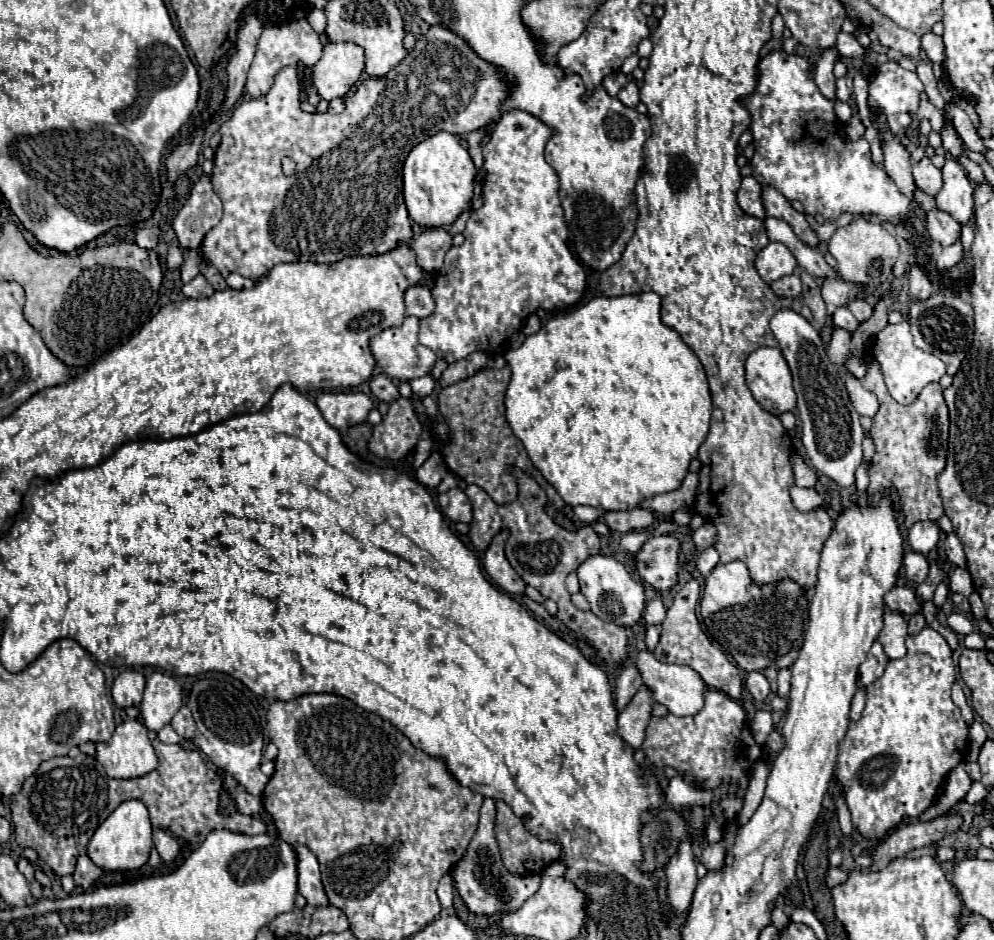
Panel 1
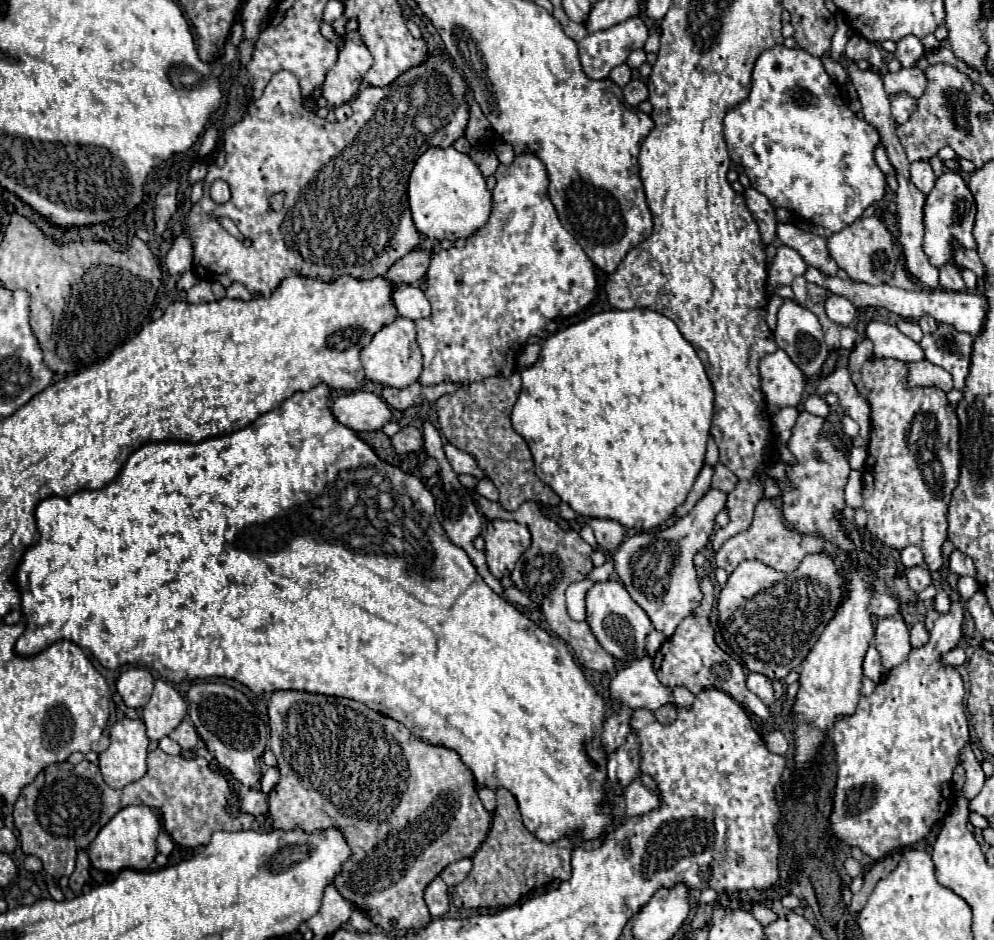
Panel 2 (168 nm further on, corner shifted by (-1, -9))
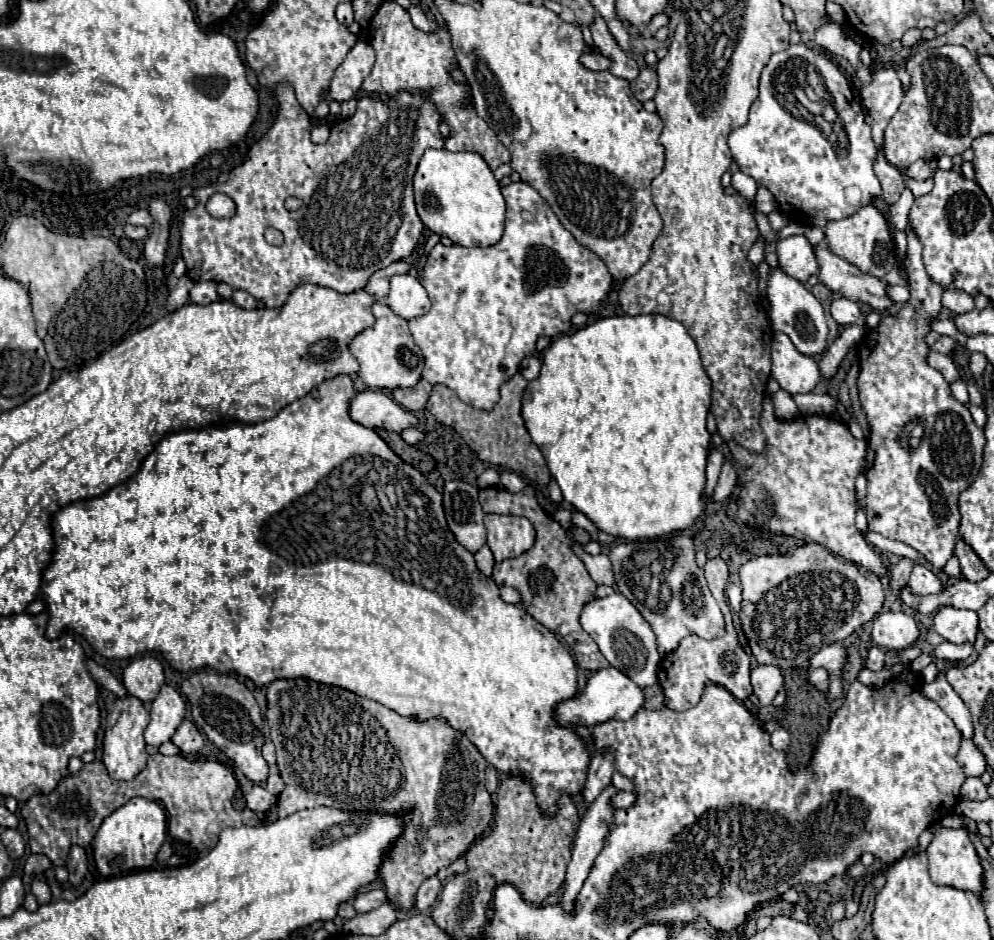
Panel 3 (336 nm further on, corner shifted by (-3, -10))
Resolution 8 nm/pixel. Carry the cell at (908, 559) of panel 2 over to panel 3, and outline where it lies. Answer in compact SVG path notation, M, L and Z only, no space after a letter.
M901 558L901 560L899 560L899 564L895 564L895 566L891 568L889 584L891 584L891 588L893 588L893 590L901 590L901 588L907 584L909 574L911 574L911 570L913 570L913 566L915 566L915 562L913 562L913 560L909 560L909 558Z

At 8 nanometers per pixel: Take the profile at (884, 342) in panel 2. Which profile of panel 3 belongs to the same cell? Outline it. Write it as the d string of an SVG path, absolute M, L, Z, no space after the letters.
M933 350L933 352L927 354L925 362L927 362L931 368L939 370L939 372L945 376L947 382L953 382L953 380L959 380L959 378L961 378L961 374L957 372L957 368L953 368L953 360L949 360L949 356L945 356L945 354L939 354L939 352Z

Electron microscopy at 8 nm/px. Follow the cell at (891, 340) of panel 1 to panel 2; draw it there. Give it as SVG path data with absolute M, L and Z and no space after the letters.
M907 363L909 365L909 379L907 385L921 385L921 387L929 387L935 385L939 389L943 389L945 393L949 393L953 389L953 379L951 373L947 373L941 367L935 367L933 363Z

